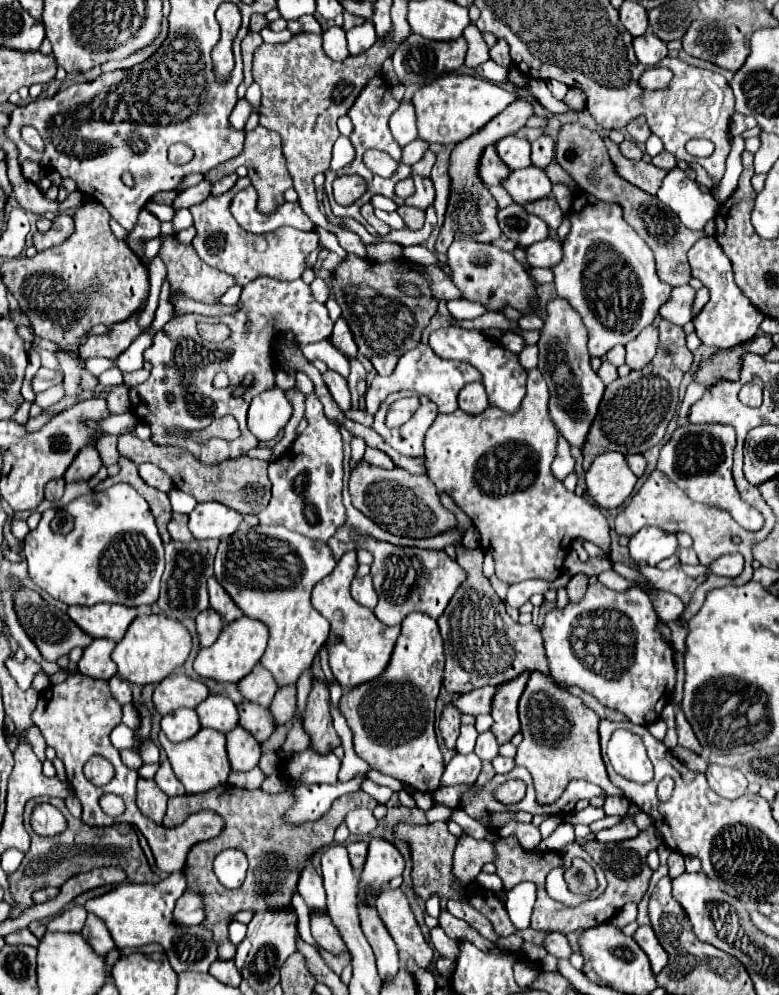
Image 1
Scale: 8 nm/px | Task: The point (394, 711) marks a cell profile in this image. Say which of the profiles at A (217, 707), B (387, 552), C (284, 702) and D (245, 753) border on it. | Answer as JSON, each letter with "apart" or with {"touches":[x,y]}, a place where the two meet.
{"A":"apart","B":{"touches":[421,612]},"C":"apart","D":"apart"}

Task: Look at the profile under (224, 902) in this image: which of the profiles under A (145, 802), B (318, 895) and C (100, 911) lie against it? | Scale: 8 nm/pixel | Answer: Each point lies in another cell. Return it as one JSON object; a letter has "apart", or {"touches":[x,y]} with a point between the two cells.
{"A":{"touches":[165,811]},"B":{"touches":[300,875]},"C":{"touches":[212,939]}}

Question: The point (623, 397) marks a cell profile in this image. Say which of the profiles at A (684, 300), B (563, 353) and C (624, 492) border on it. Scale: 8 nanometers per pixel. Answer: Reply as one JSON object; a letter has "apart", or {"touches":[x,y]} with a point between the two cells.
{"A":{"touches":[671,321]},"B":{"touches":[594,418]},"C":{"touches":[605,452]}}

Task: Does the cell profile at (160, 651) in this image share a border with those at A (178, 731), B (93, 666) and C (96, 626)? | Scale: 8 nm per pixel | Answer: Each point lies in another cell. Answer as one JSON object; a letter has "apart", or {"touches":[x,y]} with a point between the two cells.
{"A":"apart","B":{"touches":[113,660]},"C":{"touches":[127,628]}}

